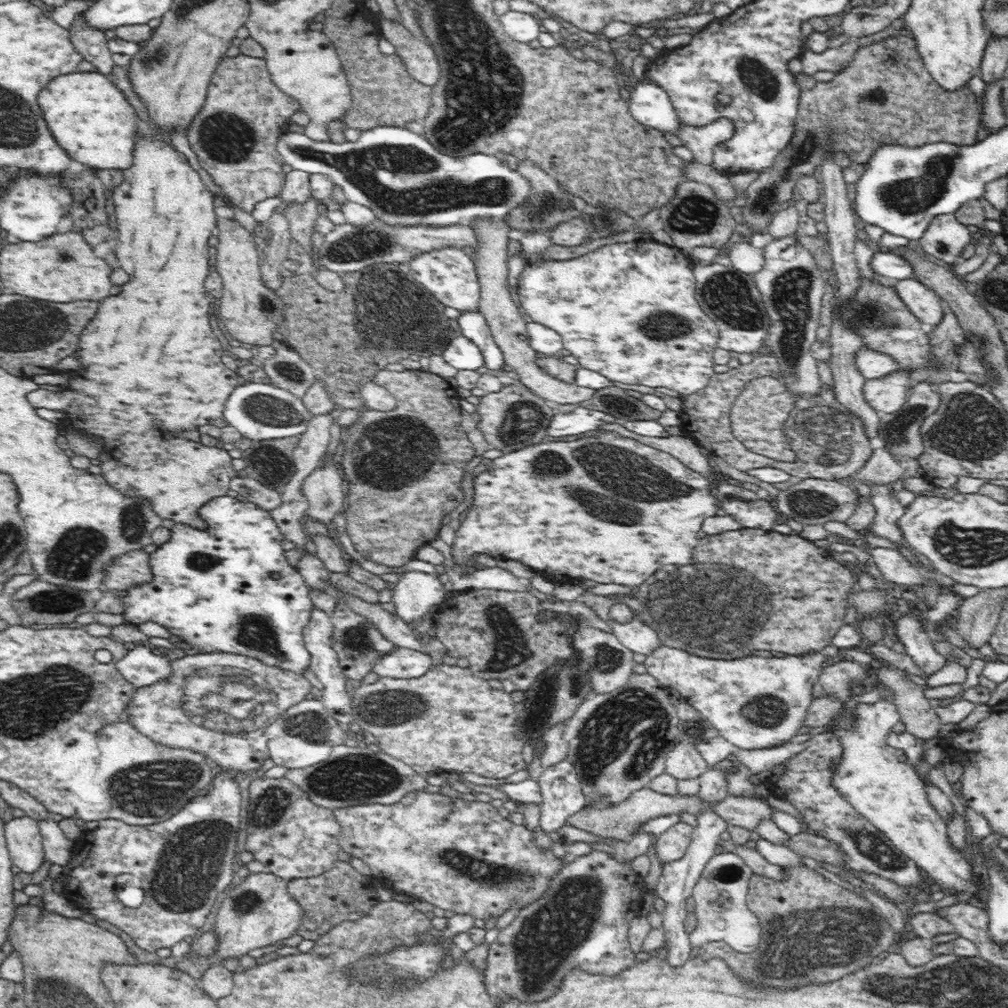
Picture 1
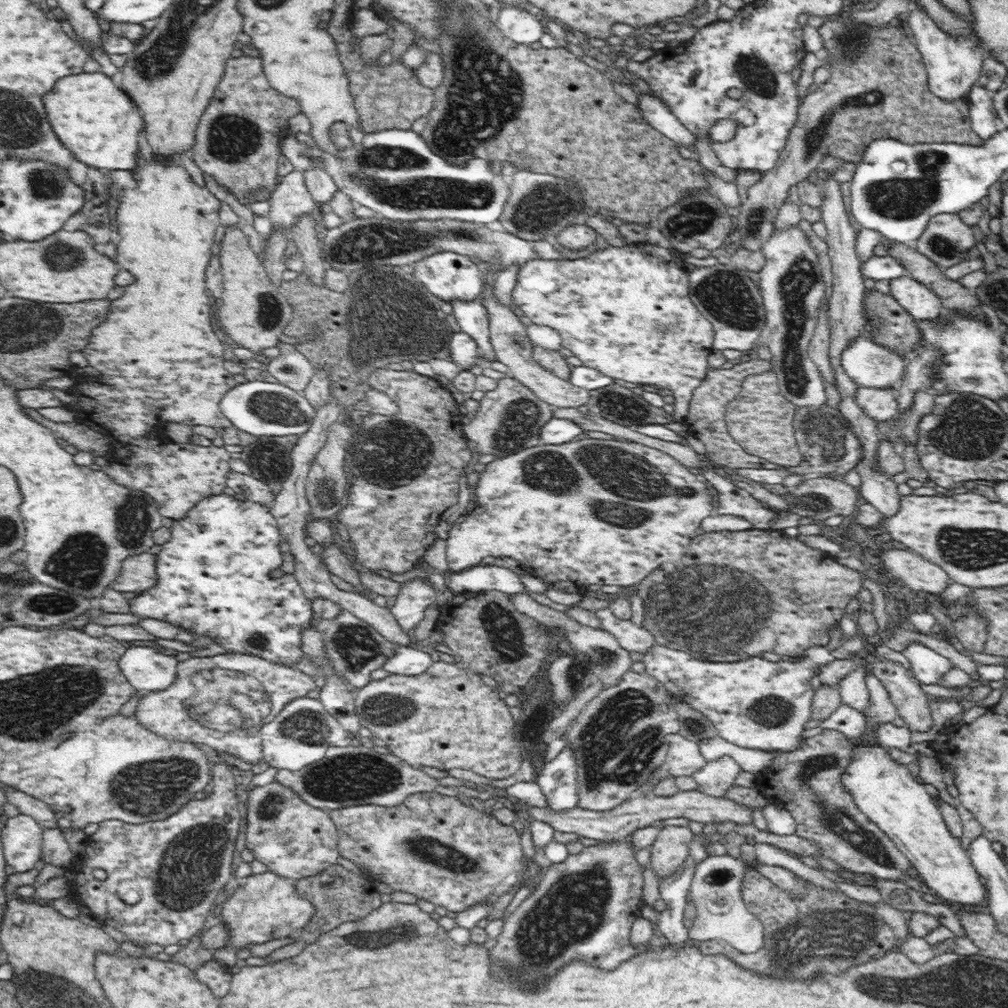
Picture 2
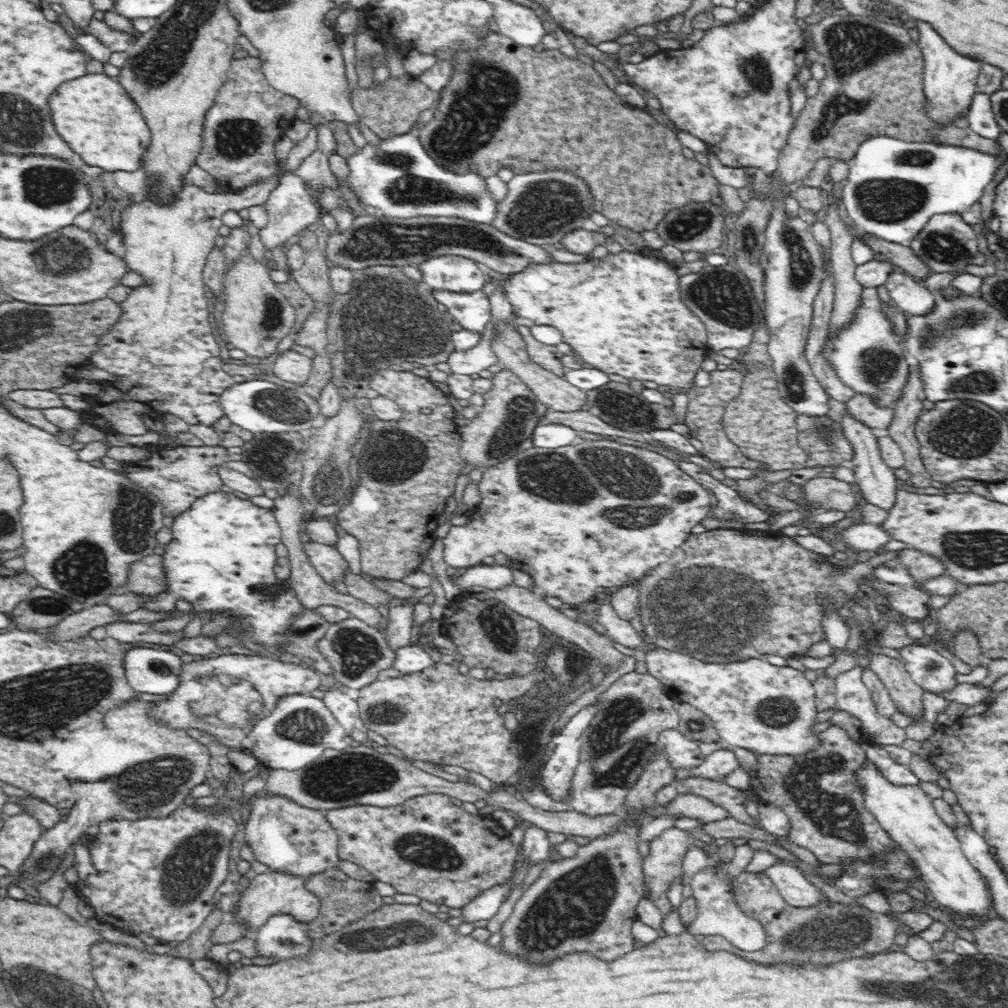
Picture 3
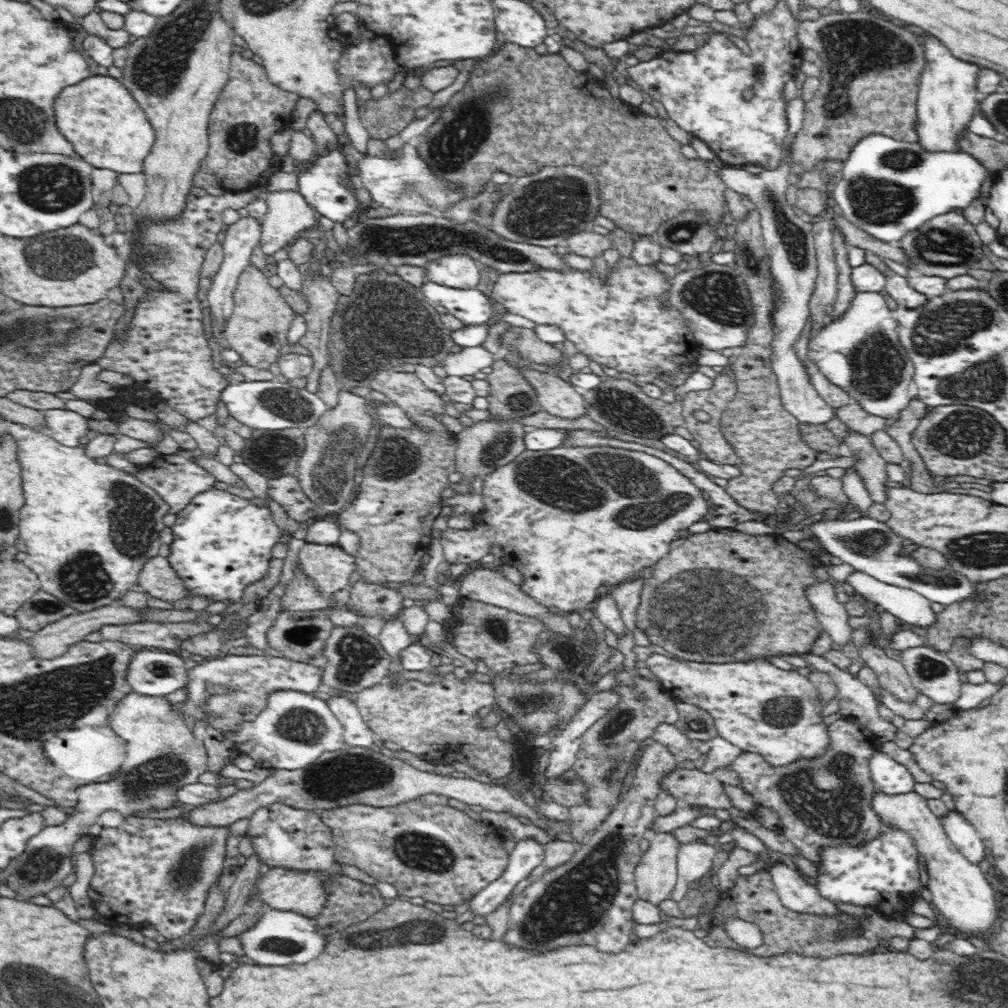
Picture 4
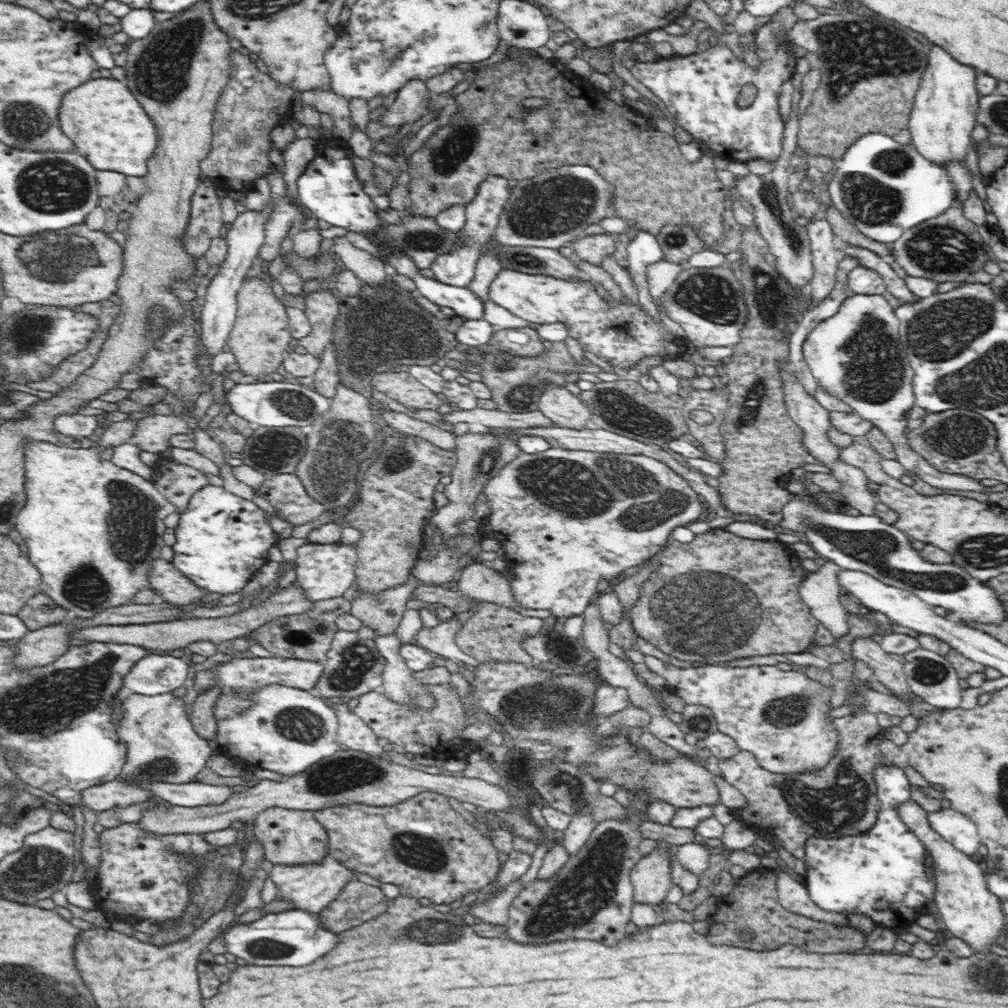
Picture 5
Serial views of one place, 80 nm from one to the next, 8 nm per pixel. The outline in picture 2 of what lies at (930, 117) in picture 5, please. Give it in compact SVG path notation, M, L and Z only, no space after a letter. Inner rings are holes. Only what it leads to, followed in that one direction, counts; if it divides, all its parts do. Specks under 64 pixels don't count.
M916 6L914 12L910 12L908 16L908 26L914 33L916 40L916 48L921 53L921 59L927 68L928 89L946 101L956 100L957 98L966 97L970 89L977 84L982 70L982 56L988 50L986 44L982 44L974 34L970 36L962 36L962 38L954 38L950 34L942 32L936 22L926 14L926 10L922 10L920 6Z

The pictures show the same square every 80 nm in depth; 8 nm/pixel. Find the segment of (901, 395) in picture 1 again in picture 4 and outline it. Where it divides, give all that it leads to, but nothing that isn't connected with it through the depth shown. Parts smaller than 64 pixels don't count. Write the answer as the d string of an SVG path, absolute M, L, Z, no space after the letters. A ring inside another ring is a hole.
M856 401L835 409L833 413L846 424L848 429L866 436L874 434L876 430L885 430L888 424L886 418L866 413L862 405Z

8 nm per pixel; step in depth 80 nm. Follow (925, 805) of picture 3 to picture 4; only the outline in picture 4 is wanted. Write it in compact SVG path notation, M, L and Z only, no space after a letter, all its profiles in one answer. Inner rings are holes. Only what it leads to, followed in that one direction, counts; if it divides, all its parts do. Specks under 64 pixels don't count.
M878 789L873 794L871 807L883 824L895 826L914 841L920 858L924 858L926 862L927 888L931 892L931 900L940 915L945 916L945 924L966 934L966 937L971 934L977 936L979 932L986 932L988 936L1003 918L994 880L977 864L970 862L948 839L942 821L930 810L926 799L915 791L888 795Z

